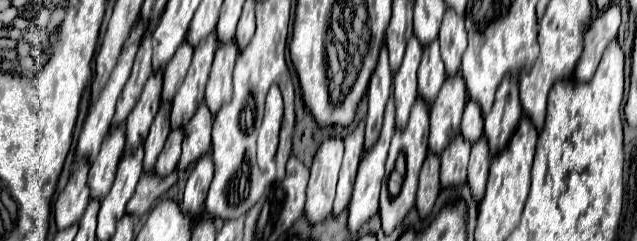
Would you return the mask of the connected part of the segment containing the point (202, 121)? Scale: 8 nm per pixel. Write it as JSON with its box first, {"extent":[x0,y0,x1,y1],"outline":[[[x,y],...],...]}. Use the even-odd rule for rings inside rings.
{"extent":[180,102,212,172],"outline":[[[202,102],[196,114],[184,128],[184,142],[182,142],[182,156],[180,156],[180,170],[184,172],[188,164],[196,162],[202,154],[210,150],[210,132],[212,132],[212,114]]]}

